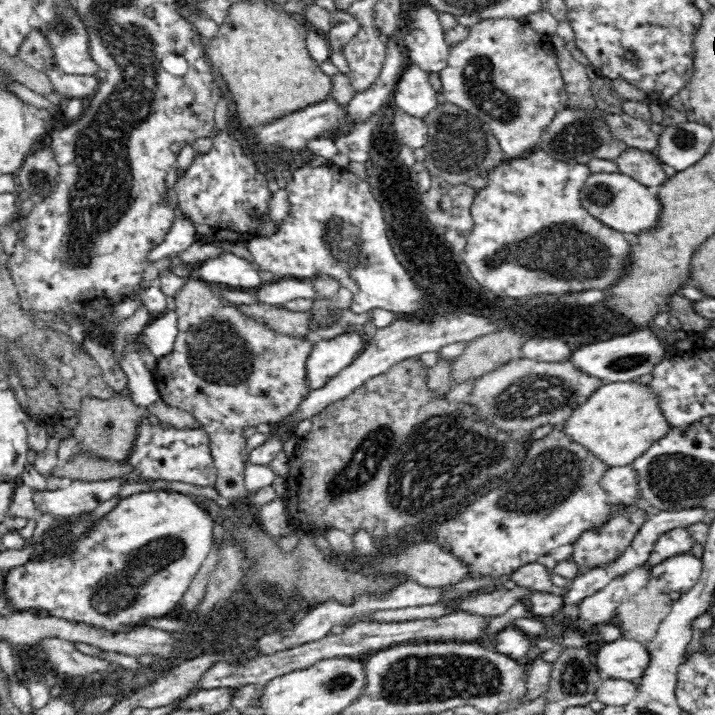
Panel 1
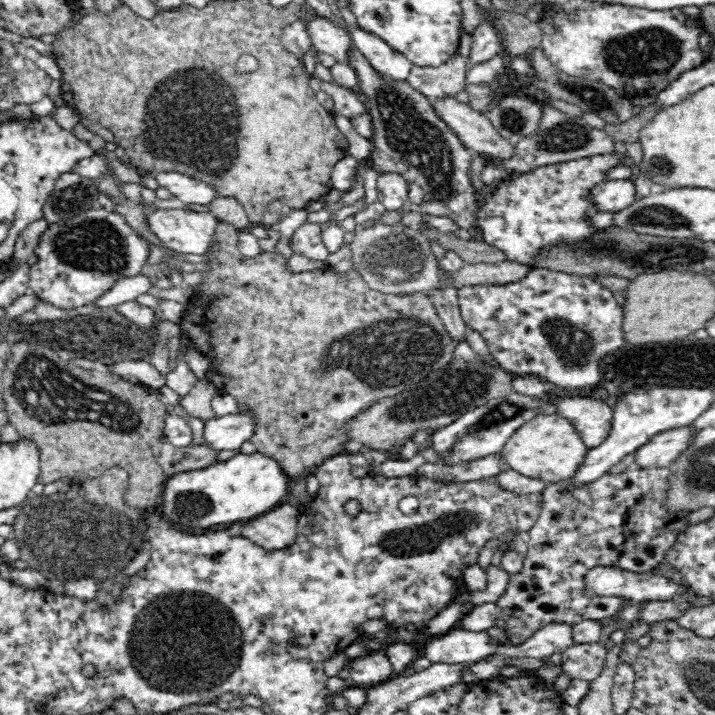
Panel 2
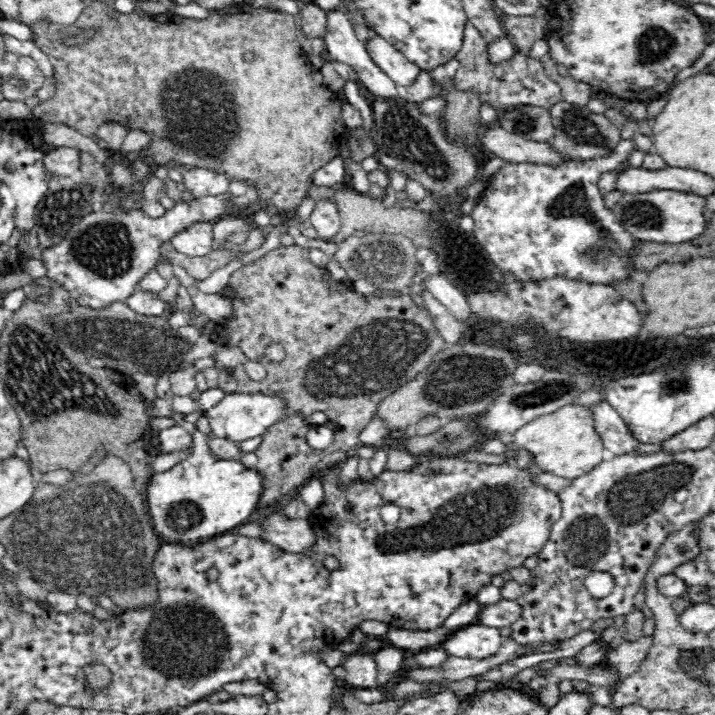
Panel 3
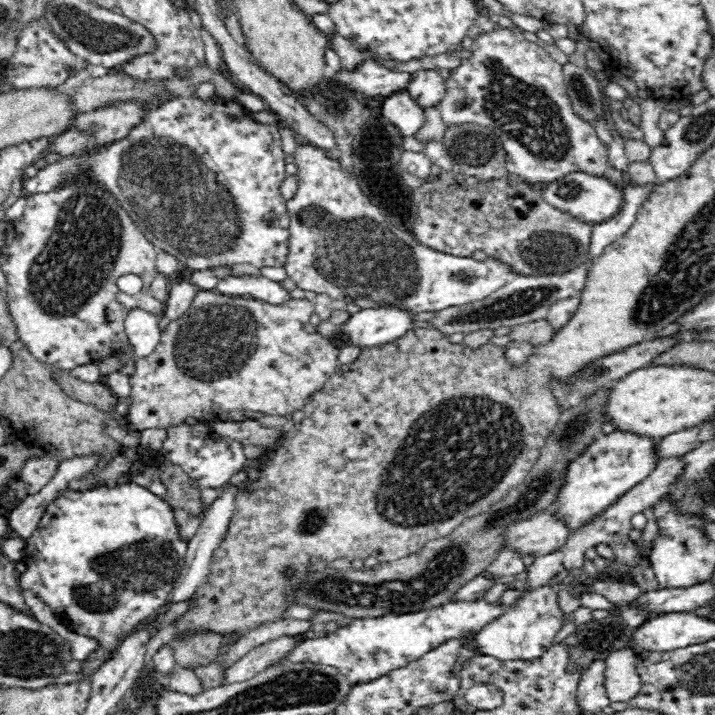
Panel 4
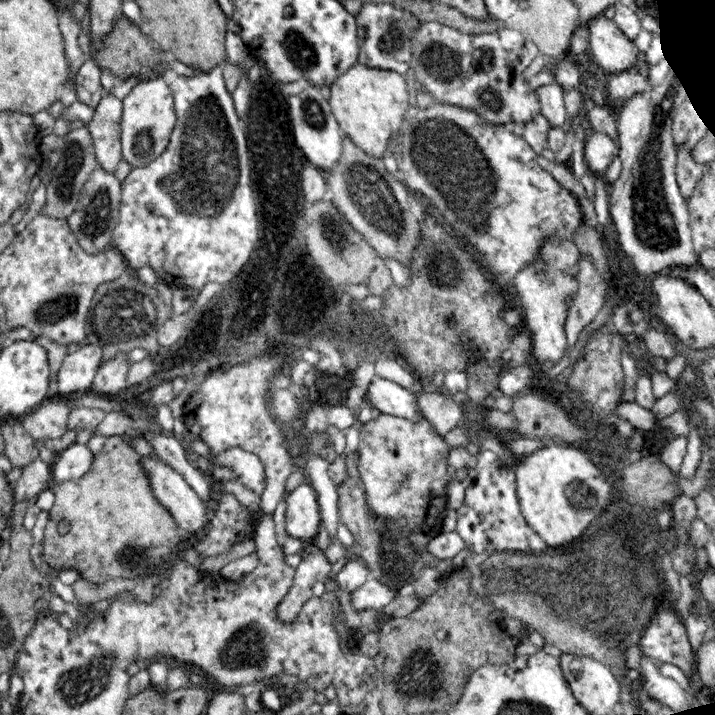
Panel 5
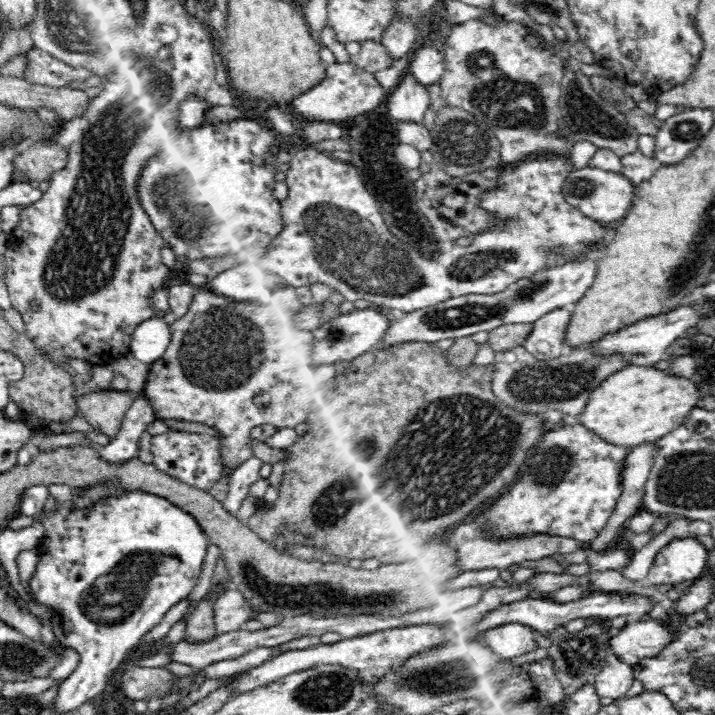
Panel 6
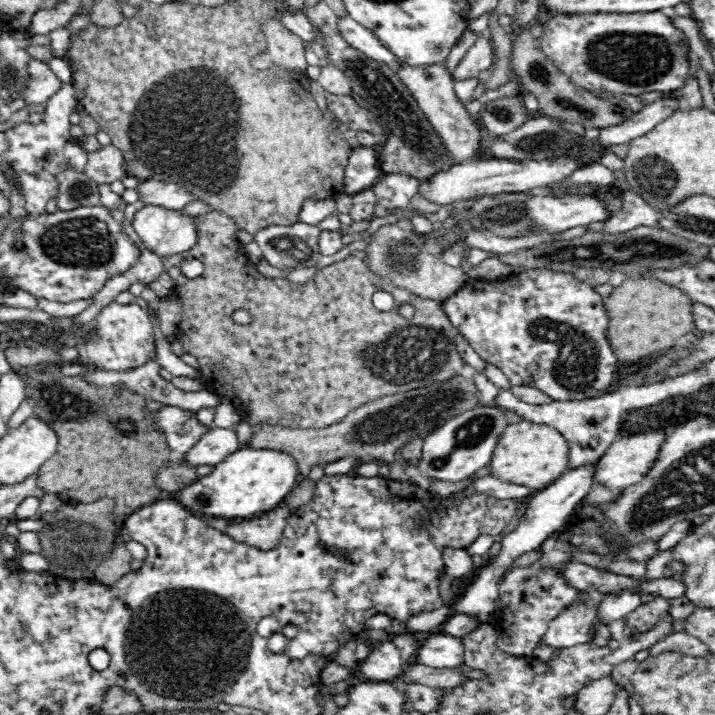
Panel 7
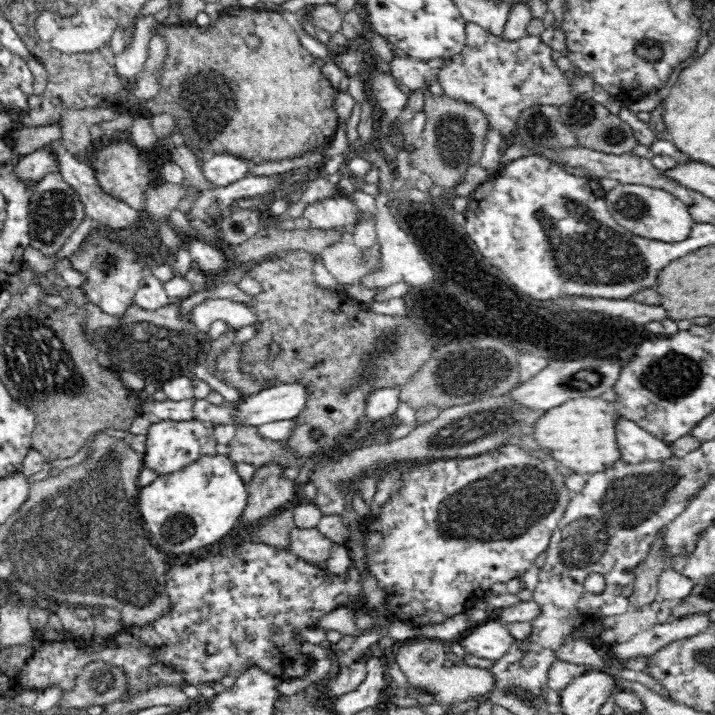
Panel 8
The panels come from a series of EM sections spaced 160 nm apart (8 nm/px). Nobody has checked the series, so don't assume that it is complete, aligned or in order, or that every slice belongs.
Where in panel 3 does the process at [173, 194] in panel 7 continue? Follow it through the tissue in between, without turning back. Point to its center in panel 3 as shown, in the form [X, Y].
[203, 182]

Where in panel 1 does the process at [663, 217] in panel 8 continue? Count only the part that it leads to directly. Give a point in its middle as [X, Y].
[624, 203]

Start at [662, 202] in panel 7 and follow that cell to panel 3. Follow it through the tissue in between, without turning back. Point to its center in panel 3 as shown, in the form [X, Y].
[710, 125]

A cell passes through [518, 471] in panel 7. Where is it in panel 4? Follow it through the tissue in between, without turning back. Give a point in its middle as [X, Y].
[657, 402]

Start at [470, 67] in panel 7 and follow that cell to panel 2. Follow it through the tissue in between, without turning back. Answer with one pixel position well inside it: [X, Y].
[486, 41]

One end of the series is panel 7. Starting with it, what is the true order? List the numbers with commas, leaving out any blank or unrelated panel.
7, 2, 3, 8, 5, 1, 6, 4

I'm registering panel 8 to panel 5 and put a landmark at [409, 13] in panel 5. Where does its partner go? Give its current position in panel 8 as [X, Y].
[680, 488]

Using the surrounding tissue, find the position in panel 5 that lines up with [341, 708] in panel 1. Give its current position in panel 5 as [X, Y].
[702, 291]

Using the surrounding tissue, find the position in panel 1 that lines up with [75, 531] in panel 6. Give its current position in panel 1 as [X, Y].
[72, 526]

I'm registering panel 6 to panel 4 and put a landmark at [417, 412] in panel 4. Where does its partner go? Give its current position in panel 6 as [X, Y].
[414, 407]

